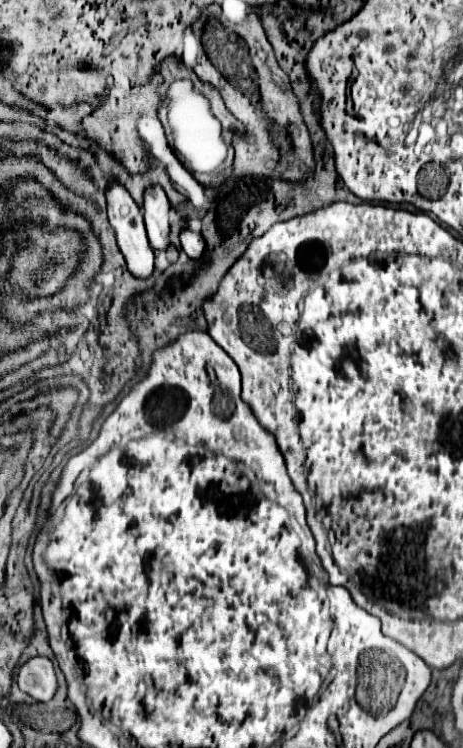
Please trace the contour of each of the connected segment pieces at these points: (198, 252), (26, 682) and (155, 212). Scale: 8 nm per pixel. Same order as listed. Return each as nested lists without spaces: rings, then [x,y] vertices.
[[[183,229],[181,231],[181,247],[189,257],[195,257],[195,259],[203,257],[203,237],[201,237],[201,233]]]
[[[41,655],[31,657],[23,665],[19,665],[15,681],[21,691],[35,697],[37,701],[49,701],[57,689],[53,663],[51,659],[41,657]]]
[[[153,185],[143,191],[145,227],[153,249],[165,251],[169,245],[165,239],[165,235],[169,233],[169,211],[171,211],[171,205],[161,185]]]

